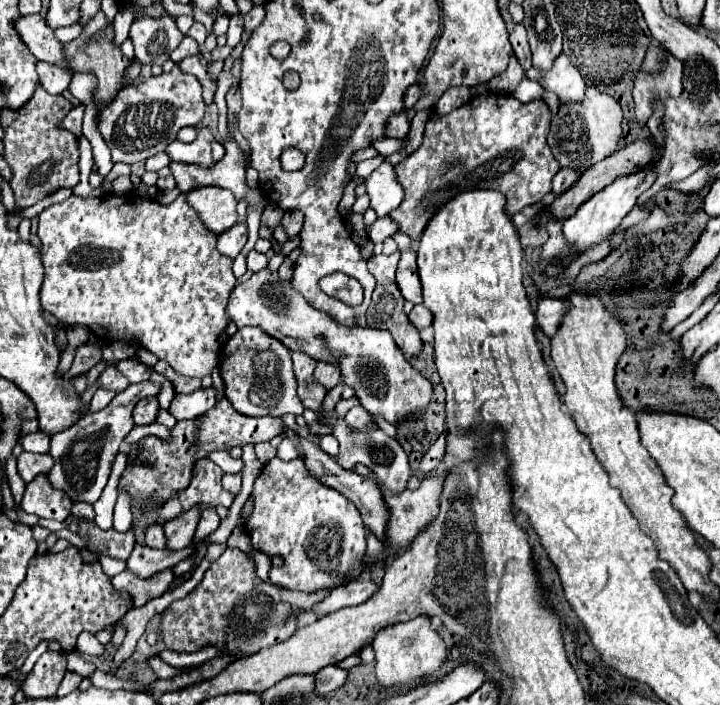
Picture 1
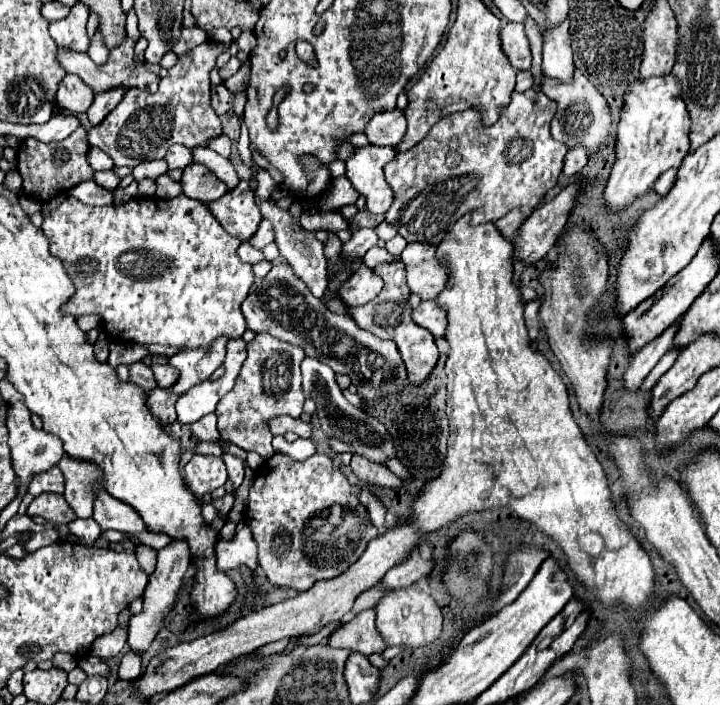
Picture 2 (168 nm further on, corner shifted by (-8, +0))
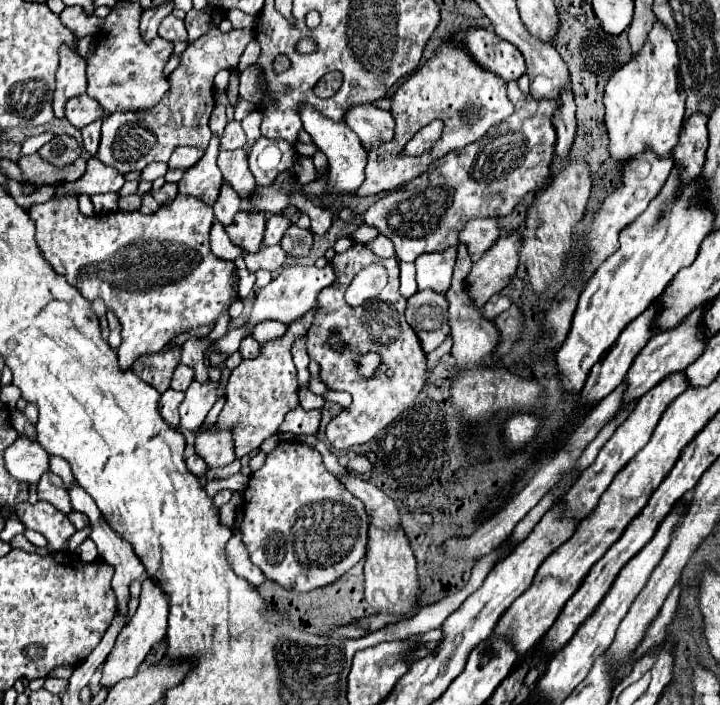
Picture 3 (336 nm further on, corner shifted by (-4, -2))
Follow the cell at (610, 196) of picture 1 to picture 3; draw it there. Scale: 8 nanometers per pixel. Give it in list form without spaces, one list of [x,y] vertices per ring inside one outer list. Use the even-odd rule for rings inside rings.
[[[657,20],[647,34],[641,52],[633,54],[631,60],[607,80],[603,104],[605,126],[611,140],[609,152],[617,164],[623,164],[623,160],[629,160],[629,156],[635,156],[645,148],[651,148],[659,156],[669,158],[685,118],[685,94],[679,76],[677,44],[661,20]]]

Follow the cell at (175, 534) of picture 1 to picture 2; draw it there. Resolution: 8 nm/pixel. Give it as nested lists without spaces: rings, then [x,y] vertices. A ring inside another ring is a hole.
[[[171,540],[171,544],[167,544],[165,548],[159,550],[157,554],[157,568],[149,578],[149,584],[145,588],[145,602],[143,602],[143,610],[131,618],[129,622],[129,638],[127,644],[137,650],[137,652],[145,652],[149,648],[149,644],[153,642],[155,634],[159,632],[159,628],[163,626],[163,618],[165,614],[171,610],[175,596],[181,588],[183,582],[183,574],[187,570],[187,566],[191,564],[191,552],[189,552],[189,544],[185,540]]]

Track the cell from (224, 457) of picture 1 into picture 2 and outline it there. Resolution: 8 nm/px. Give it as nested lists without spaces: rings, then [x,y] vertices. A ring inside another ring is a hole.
[[[197,442],[195,444],[195,454],[213,454],[213,456],[219,456],[219,458],[223,458],[221,454],[225,454],[225,450],[223,450],[223,446],[221,444],[217,444],[217,442]]]

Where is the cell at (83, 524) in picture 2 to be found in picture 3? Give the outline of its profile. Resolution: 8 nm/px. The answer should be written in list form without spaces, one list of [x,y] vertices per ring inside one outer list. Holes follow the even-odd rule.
[[[87,538],[81,546],[79,546],[79,558],[83,560],[83,562],[95,562],[99,556],[97,556],[97,548],[95,548],[95,544],[91,542],[91,538]]]

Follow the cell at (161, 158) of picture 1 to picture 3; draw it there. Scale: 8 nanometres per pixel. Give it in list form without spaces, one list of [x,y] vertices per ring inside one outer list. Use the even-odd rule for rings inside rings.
[[[183,146],[183,148],[177,148],[169,160],[169,168],[181,168],[181,170],[187,170],[191,166],[195,166],[201,156],[205,154],[205,150],[201,148],[193,148],[193,146]]]

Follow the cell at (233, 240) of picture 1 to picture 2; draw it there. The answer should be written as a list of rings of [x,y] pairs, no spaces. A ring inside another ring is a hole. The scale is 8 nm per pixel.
[[[261,220],[261,224],[259,224],[259,228],[257,228],[257,232],[247,240],[253,248],[265,248],[267,244],[271,244],[275,240],[275,234],[273,234],[273,226],[271,226],[271,222],[269,220]]]

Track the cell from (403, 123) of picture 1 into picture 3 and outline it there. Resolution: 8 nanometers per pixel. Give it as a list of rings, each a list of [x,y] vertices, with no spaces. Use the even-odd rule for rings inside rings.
[[[361,104],[345,112],[345,122],[353,128],[365,148],[383,144],[393,138],[393,116],[371,104]]]

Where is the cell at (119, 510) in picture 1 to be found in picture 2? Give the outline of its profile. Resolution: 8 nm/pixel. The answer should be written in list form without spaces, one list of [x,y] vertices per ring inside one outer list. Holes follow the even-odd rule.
[[[245,522],[237,524],[237,534],[231,542],[219,540],[215,544],[215,560],[217,568],[223,572],[235,570],[239,566],[249,566],[251,570],[257,568],[257,546]]]

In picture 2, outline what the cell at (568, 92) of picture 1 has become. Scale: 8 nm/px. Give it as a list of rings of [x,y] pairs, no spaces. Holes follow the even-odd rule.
[[[565,20],[553,34],[545,34],[543,38],[543,74],[547,78],[559,80],[563,84],[573,84],[575,64],[573,50],[569,38],[569,20]]]

